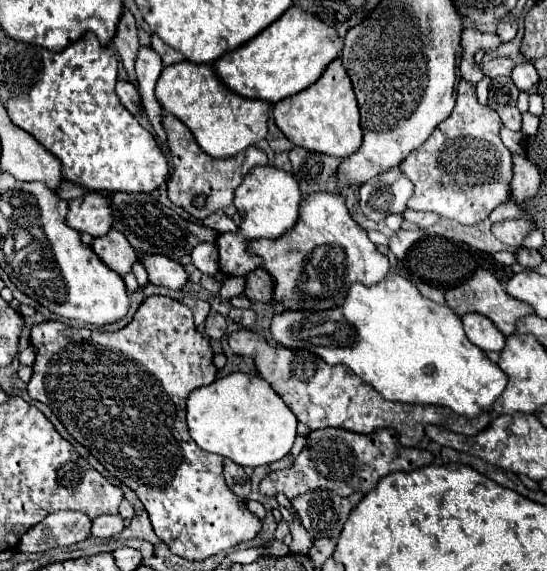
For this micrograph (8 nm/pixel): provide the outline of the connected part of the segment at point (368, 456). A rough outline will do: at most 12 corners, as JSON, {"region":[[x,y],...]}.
{"region":[[316,429],[264,497],[368,493],[392,471],[432,463],[386,429]]}

